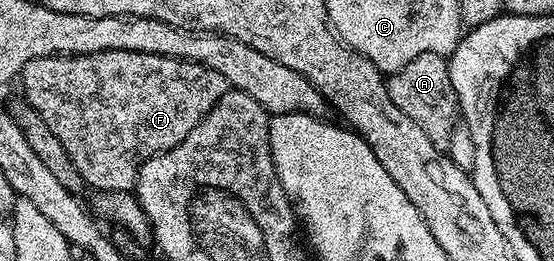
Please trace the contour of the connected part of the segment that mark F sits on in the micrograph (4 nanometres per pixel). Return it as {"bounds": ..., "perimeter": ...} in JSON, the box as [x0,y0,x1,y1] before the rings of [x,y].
{"bounds":[19,51,230,193],"perimeter":[[[102,51],[101,53],[78,55],[77,57],[55,56],[30,59],[24,64],[19,80],[24,81],[23,100],[32,105],[34,111],[38,111],[38,115],[42,115],[42,123],[46,123],[46,127],[50,127],[50,131],[54,131],[54,135],[58,135],[58,143],[62,143],[62,147],[66,147],[66,155],[70,155],[70,159],[76,170],[80,172],[85,186],[91,187],[93,185],[94,188],[100,189],[96,191],[109,193],[123,193],[131,190],[136,184],[136,177],[140,173],[140,168],[144,166],[144,162],[149,161],[154,155],[178,147],[178,143],[182,143],[182,139],[186,139],[186,135],[190,135],[190,131],[194,131],[194,127],[198,127],[201,119],[216,106],[218,99],[222,99],[222,95],[230,92],[227,79],[218,75],[218,71],[214,71],[210,67],[200,65],[196,61],[183,61],[178,57],[163,57],[162,55],[139,53],[138,51]]]}

